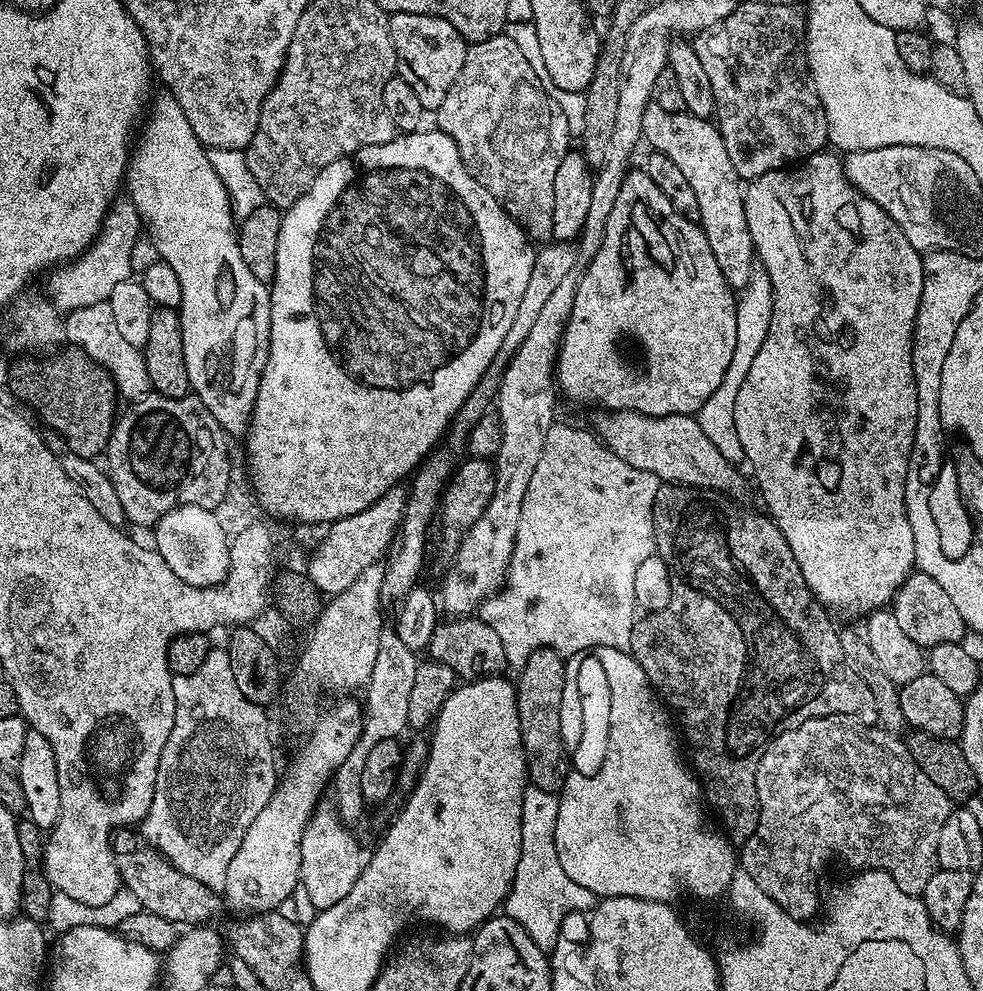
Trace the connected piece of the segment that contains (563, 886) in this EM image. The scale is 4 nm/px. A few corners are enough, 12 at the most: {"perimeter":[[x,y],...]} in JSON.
{"perimeter":[[531,786],[522,802],[519,874],[507,915],[546,954],[571,912],[598,897],[542,854],[560,797]]}

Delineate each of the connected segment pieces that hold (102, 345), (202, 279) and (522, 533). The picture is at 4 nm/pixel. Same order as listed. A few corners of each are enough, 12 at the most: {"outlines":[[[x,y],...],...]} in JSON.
{"outlines":[[[107,300],[67,313],[64,339],[135,402],[152,392],[144,353]],[[151,101],[126,196],[178,274],[196,399],[252,422],[272,293],[182,106]],[[554,423],[506,583],[508,668],[632,651],[662,482]]]}

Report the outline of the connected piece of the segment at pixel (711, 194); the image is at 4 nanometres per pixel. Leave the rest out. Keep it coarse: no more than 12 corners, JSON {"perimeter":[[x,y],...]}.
{"perimeter":[[643,115],[643,143],[682,169],[698,223],[733,290],[752,281],[756,245],[742,181],[703,116]]}

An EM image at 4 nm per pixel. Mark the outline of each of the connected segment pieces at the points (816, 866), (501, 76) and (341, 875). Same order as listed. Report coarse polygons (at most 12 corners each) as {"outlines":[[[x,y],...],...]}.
{"outlines":[[[846,714],[778,734],[738,864],[813,919],[831,856],[920,896],[954,802]],[[506,34],[468,44],[435,127],[533,242],[566,114]],[[331,803],[302,836],[299,885],[317,910],[354,890],[366,852]]]}

